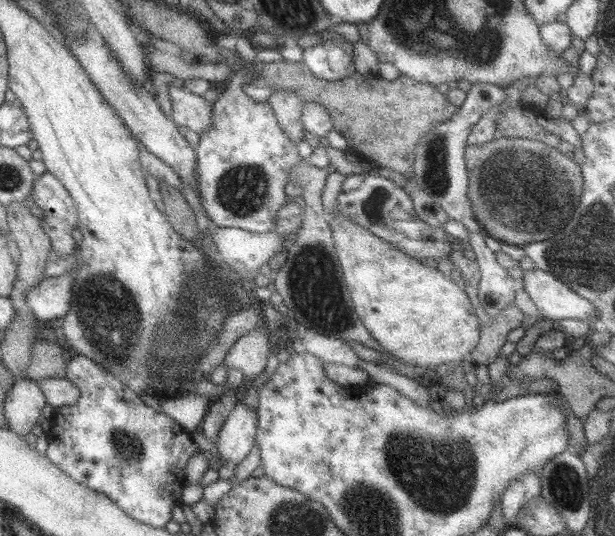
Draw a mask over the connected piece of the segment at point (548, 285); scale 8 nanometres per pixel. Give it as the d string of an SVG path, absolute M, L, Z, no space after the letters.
M537 268L523 271L521 288L529 294L531 300L533 300L533 304L538 307L539 313L545 318L553 320L577 318L587 322L591 316L598 319L598 313L596 313L594 305L575 291L571 290L567 285L563 284L552 273L547 273L546 271Z

